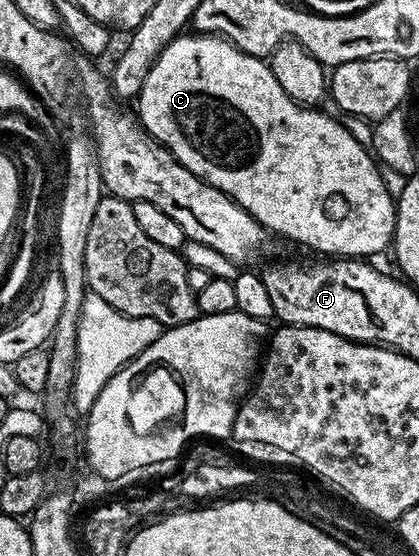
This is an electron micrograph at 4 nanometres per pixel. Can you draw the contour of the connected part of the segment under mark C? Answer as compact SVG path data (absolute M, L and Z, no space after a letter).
M188 36L175 37L146 75L138 94L138 120L144 132L169 149L186 171L233 197L273 234L281 233L300 245L309 245L320 252L317 254L339 255L344 259L368 259L371 253L389 248L394 232L390 220L394 198L379 180L355 181L355 177L375 178L378 173L373 158L364 157L361 138L341 125L335 116L292 101L289 90L280 86L267 60L246 55L223 37Z

